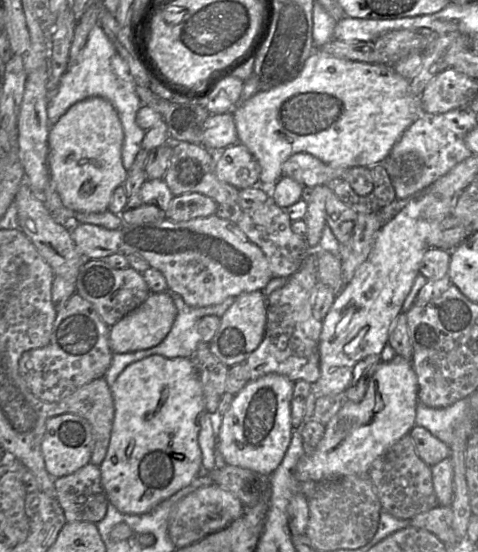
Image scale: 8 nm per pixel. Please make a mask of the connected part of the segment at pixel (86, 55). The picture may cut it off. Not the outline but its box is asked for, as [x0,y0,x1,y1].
[47,24,146,170]

